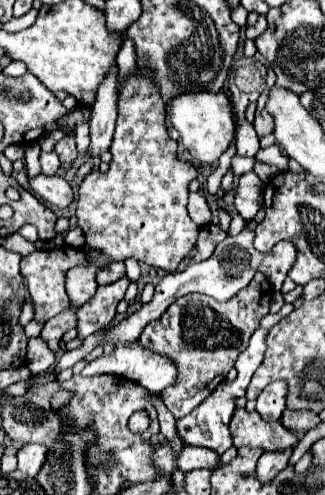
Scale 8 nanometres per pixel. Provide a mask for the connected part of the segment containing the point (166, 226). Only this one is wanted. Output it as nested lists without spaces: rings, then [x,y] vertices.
[[[136,71],[124,81],[124,87],[118,97],[118,121],[116,133],[110,147],[112,161],[106,173],[98,169],[84,177],[78,189],[78,225],[86,237],[86,249],[98,249],[104,253],[104,261],[124,261],[134,257],[152,267],[164,269],[168,273],[176,271],[180,261],[186,259],[196,245],[200,227],[190,219],[184,199],[188,203],[188,183],[196,177],[196,167],[178,159],[178,143],[170,139],[166,127],[164,101],[150,79],[142,71]]]

